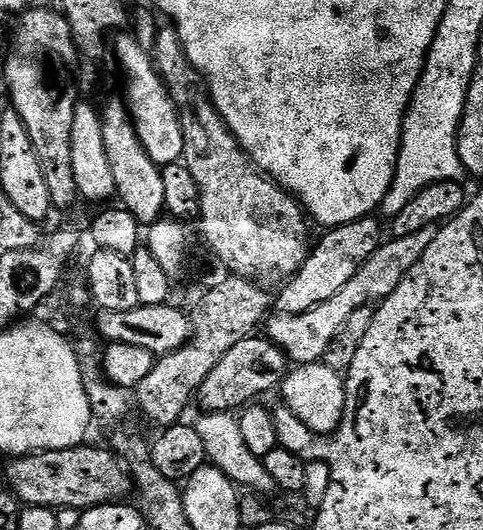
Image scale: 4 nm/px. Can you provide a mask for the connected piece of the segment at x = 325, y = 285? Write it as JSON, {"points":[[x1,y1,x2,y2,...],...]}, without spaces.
{"points":[[371,215,361,217,358,221,353,221,347,225,333,226,322,238,317,238,316,244,310,250,310,257,302,264,299,273,295,273,289,281,281,286,282,289,276,293,276,309,279,313,288,315,300,315,308,311,313,305,324,303,336,295,348,284,348,279,352,279,364,267,364,263,383,244,382,229,378,226,379,218]]}

